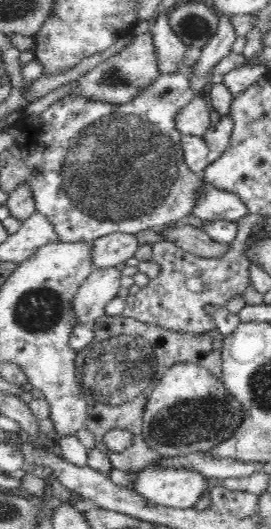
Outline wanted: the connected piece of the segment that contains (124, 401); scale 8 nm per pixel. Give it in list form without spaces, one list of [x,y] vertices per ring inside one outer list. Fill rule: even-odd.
[[[123,315],[105,316],[97,321],[93,343],[77,352],[75,363],[79,389],[89,400],[86,427],[94,435],[96,448],[109,456],[115,468],[139,472],[164,458],[151,449],[142,436],[143,413],[149,392],[172,365],[179,363],[202,365],[213,377],[220,379],[226,337],[217,328],[213,330],[201,336],[193,336],[157,325],[143,324]],[[111,429],[127,429],[133,435],[131,445],[123,452],[113,452],[105,446],[103,435]]]

